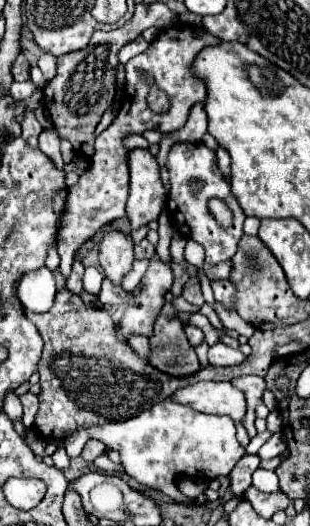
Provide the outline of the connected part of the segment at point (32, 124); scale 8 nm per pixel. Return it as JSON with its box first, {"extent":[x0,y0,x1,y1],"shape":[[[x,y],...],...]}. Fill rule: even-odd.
{"extent":[21,111,43,147],"shape":[[[25,111],[25,119],[23,119],[23,133],[21,133],[21,137],[25,139],[25,143],[27,145],[31,145],[31,147],[37,147],[39,143],[37,143],[37,139],[39,139],[39,133],[43,131],[43,127],[41,127],[41,123],[35,119],[35,115],[33,115],[33,111]]]}

